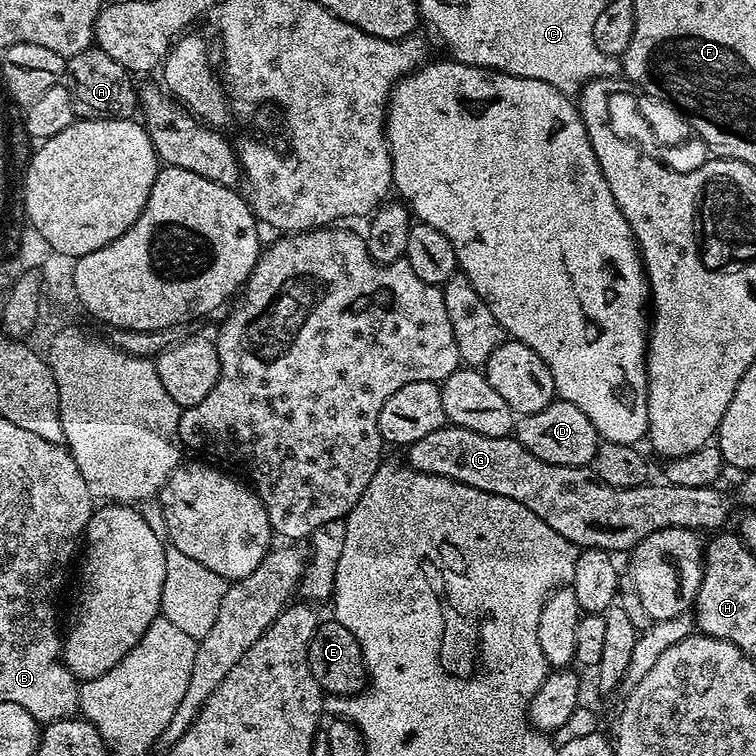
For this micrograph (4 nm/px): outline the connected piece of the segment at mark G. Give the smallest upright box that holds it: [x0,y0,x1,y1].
[406,426,732,554]

